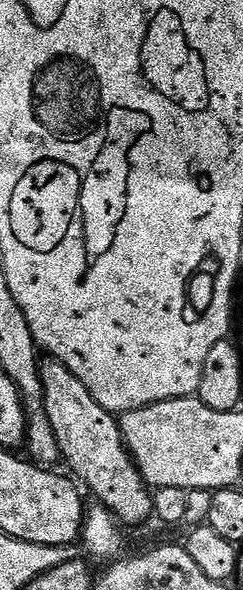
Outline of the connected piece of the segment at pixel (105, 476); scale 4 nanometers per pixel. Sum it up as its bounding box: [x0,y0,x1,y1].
[41,359,154,526]

